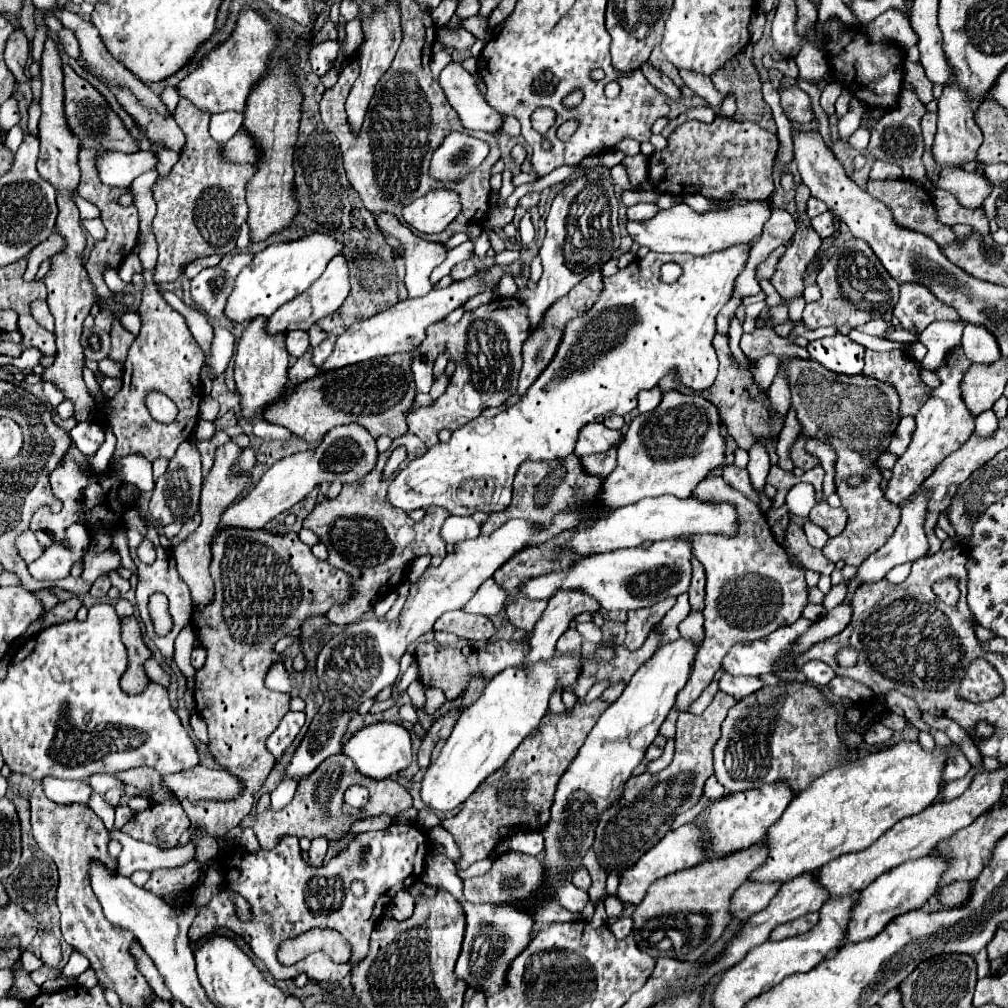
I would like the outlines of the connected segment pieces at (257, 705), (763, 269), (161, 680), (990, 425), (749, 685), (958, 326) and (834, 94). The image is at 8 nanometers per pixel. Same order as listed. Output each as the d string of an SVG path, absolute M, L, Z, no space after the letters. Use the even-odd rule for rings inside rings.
M229 527L229 531L221 531L217 539L211 541L211 577L215 581L213 603L205 607L197 607L191 617L193 631L199 639L199 645L207 651L207 661L201 669L195 671L195 705L201 719L207 723L209 731L209 753L217 759L217 763L225 765L229 773L237 775L245 781L245 793L235 801L190 801L183 799L180 803L191 819L189 835L225 835L231 827L237 827L253 807L253 795L267 779L269 771L275 765L275 757L265 747L267 737L275 731L281 717L289 711L289 695L275 693L267 689L265 675L273 663L285 659L283 653L275 651L275 643L311 617L325 615L333 605L347 605L353 597L353 585L345 571L331 567L327 561L311 555L309 545L299 541L297 533L273 533L267 529L261 531L243 531L241 527Z
M777 247L763 263L757 265L757 271L755 271L757 281L763 281L763 279L771 281L771 275L777 271L777 263L779 263L779 259L781 259L783 253L785 253L785 247Z
M154 658L148 659L144 664L144 669L148 677L166 688L169 686L169 676Z
M993 409L981 413L977 419L975 419L975 433L981 435L981 437L989 437L993 435L997 429L997 417L993 413Z
M723 675L719 679L719 689L729 693L735 699L741 699L749 693L755 693L763 687L763 683L759 681L759 677L735 677L735 675Z
M957 319L957 321L937 321L931 323L921 335L919 341L929 349L925 359L921 361L921 365L929 371L933 371L935 367L941 367L941 359L945 359L945 355L949 353L949 349L953 345L957 345L961 341L961 333L965 329L965 321Z
M829 83L825 89L823 89L823 93L821 93L821 109L831 117L833 113L835 113L835 101L837 101L837 97L841 95L841 87L837 87L837 83Z

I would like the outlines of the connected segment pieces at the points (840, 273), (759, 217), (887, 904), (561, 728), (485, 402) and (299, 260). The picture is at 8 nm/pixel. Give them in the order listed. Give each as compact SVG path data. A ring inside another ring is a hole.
M861 239L845 241L833 257L823 265L817 275L817 283L821 287L821 299L807 303L803 311L803 323L809 329L825 327L825 325L847 325L847 327L861 327L875 317L883 317L897 305L899 299L899 283L889 279L877 255L873 255L871 247Z
M771 199L749 201L745 205L733 205L731 209L695 213L687 203L675 203L665 211L659 211L653 219L643 223L627 223L627 231L635 243L659 253L691 253L691 255L709 255L721 251L735 243L753 243L761 235L765 221L771 215Z
M933 851L931 855L925 855L925 859L911 859L909 863L901 863L901 867L893 867L893 871L881 875L877 883L871 883L869 887L865 887L865 891L861 891L861 899L851 913L847 939L843 943L875 937L893 917L913 909L921 909L937 889L941 871L945 871L945 859L941 859L937 851Z
M595 699L589 705L577 703L573 707L573 713L569 715L555 715L547 711L541 719L541 731L525 739L525 743L517 747L507 763L497 773L489 775L489 779L485 779L485 783L481 783L481 787L477 787L473 795L469 795L457 815L441 823L455 837L455 843L459 847L461 857L457 861L457 869L467 869L475 861L485 859L493 851L493 847L511 833L541 831L547 825L555 785L605 709L607 703Z
M501 299L501 301L491 301L489 305L483 305L477 308L475 312L466 312L462 319L455 325L447 326L443 321L434 324L441 324L439 327L431 326L427 329L427 339L419 345L419 353L427 359L437 359L441 353L449 355L449 361L455 363L455 377L451 379L451 383L447 385L445 393L435 399L431 405L420 406L415 413L407 415L407 425L409 431L415 433L427 447L433 447L437 441L437 433L441 429L449 429L455 431L459 427L463 427L467 421L475 419L481 415L483 409L487 407L499 407L503 405L511 395L515 395L517 389L517 377L519 377L519 369L521 369L521 347L527 339L527 329L529 329L529 321L527 321L528 308L519 299Z
M311 233L297 241L273 243L259 251L249 267L237 277L235 289L227 299L225 317L231 321L251 321L255 317L271 317L283 303L291 301L323 275L327 263L343 251L343 243L337 243L329 233Z

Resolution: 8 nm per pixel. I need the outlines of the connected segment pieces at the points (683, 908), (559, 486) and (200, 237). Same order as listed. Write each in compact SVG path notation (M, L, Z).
M757 843L753 847L747 847L745 851L737 851L733 855L725 855L721 859L705 859L691 869L675 871L673 875L667 875L667 877L655 881L653 887L649 887L645 899L637 905L637 909L633 913L635 929L643 927L653 917L661 917L661 915L669 915L669 913L707 913L709 929L707 929L703 943L707 943L709 939L711 939L711 943L715 943L721 937L723 929L731 923L733 915L729 915L729 899L733 897L733 891L739 885L743 885L749 879L749 875L763 861L765 861L765 847L761 847Z
M575 453L565 459L551 459L549 463L521 463L513 483L511 505L505 511L489 515L489 519L483 523L483 535L493 533L509 519L525 519L537 523L537 527L549 527L557 511L569 511L569 507L573 507L573 511L585 511L585 503L589 503L589 499L593 499L597 491L601 491L601 479L597 479L595 475L585 475L585 471L581 471L581 459Z
M179 99L175 121L187 135L187 147L179 153L179 161L171 169L169 177L157 179L153 185L153 197L157 201L153 233L159 243L159 259L153 281L157 285L175 281L183 273L183 267L199 257L231 253L235 249L239 229L249 213L245 187L251 175L255 175L255 167L221 161L219 143L213 141L207 131L209 117L209 113L197 109L189 99Z

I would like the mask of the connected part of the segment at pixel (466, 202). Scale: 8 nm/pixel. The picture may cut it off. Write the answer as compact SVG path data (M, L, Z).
M473 131L469 135L477 135L479 139L487 141L489 147L491 147L491 153L489 157L483 161L483 167L477 171L473 171L469 175L467 181L463 181L461 185L451 185L453 191L459 193L461 197L461 213L457 215L455 219L455 227L447 227L445 231L437 233L437 235L429 235L437 241L447 241L449 237L453 237L455 233L463 231L467 233L469 237L477 237L481 231L483 231L483 217L487 215L489 211L489 195L491 195L491 187L489 187L489 171L493 167L493 163L499 159L499 145L495 141L495 137L491 133L485 133L485 131Z

